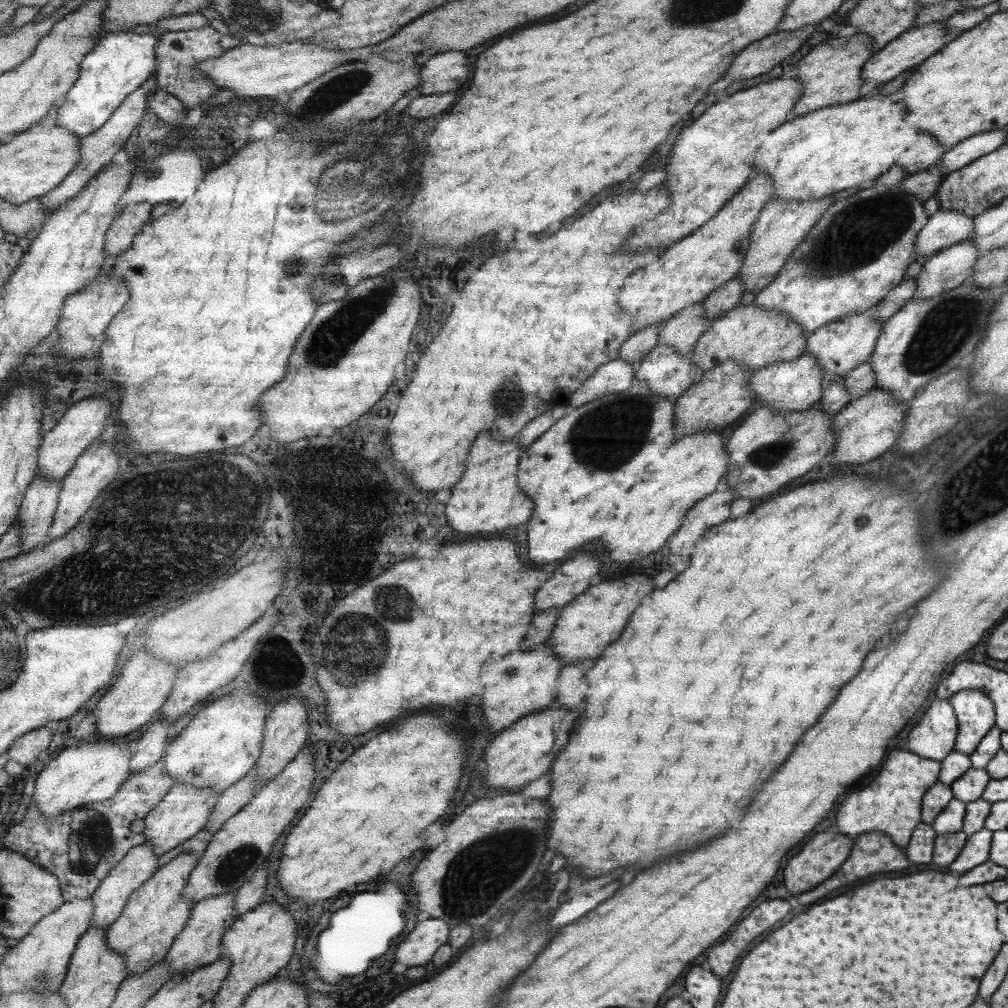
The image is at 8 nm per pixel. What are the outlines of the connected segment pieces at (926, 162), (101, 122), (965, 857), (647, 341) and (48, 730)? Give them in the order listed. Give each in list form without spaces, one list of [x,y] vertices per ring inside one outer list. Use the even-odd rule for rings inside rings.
[[[920,136],[920,140],[916,140],[916,148],[908,148],[908,152],[904,152],[904,156],[900,156],[900,162],[894,166],[900,166],[906,174],[912,175],[937,164],[947,148],[938,146],[938,142],[930,138],[932,136]]]
[[[118,31],[104,36],[102,41],[100,41],[100,45],[84,59],[80,80],[78,80],[76,87],[66,96],[66,100],[58,108],[56,125],[72,130],[71,132],[75,133],[80,139],[99,132],[100,128],[106,126],[107,122],[124,105],[128,95],[132,95],[139,90],[159,70],[159,50],[157,49],[159,44],[159,36],[154,36],[153,33],[137,34]]]
[[[983,828],[979,832],[972,834],[967,838],[967,844],[960,851],[956,864],[948,866],[954,872],[967,872],[972,870],[974,866],[986,863],[991,858],[991,845],[993,840],[993,832]]]
[[[660,322],[660,324],[654,324],[654,326],[642,328],[642,330],[638,330],[637,334],[630,335],[620,347],[619,358],[622,358],[626,364],[632,364],[637,369],[643,358],[659,344],[657,340],[662,324]]]
[[[54,725],[44,726],[44,728],[38,728],[38,730],[28,732],[26,736],[22,736],[19,740],[12,745],[10,750],[10,757],[16,762],[25,765],[32,764],[40,758],[40,754],[44,750],[50,748],[52,744],[52,728]]]

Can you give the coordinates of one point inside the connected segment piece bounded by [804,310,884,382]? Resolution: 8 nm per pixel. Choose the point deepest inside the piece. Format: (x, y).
(842, 346)

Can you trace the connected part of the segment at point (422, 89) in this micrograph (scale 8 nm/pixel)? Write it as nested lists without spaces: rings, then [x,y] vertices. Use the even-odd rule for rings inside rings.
[[[466,50],[436,53],[423,64],[422,84],[417,89],[421,96],[432,96],[456,91],[468,78]]]

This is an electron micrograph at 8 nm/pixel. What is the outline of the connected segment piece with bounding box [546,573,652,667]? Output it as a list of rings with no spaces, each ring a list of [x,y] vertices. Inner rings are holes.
[[[634,573],[619,576],[616,580],[603,580],[601,584],[590,587],[561,608],[560,616],[547,644],[559,654],[563,666],[576,662],[588,662],[604,652],[604,648],[618,640],[624,626],[630,622],[632,612],[640,606],[640,598],[652,592],[652,580],[648,574]]]

